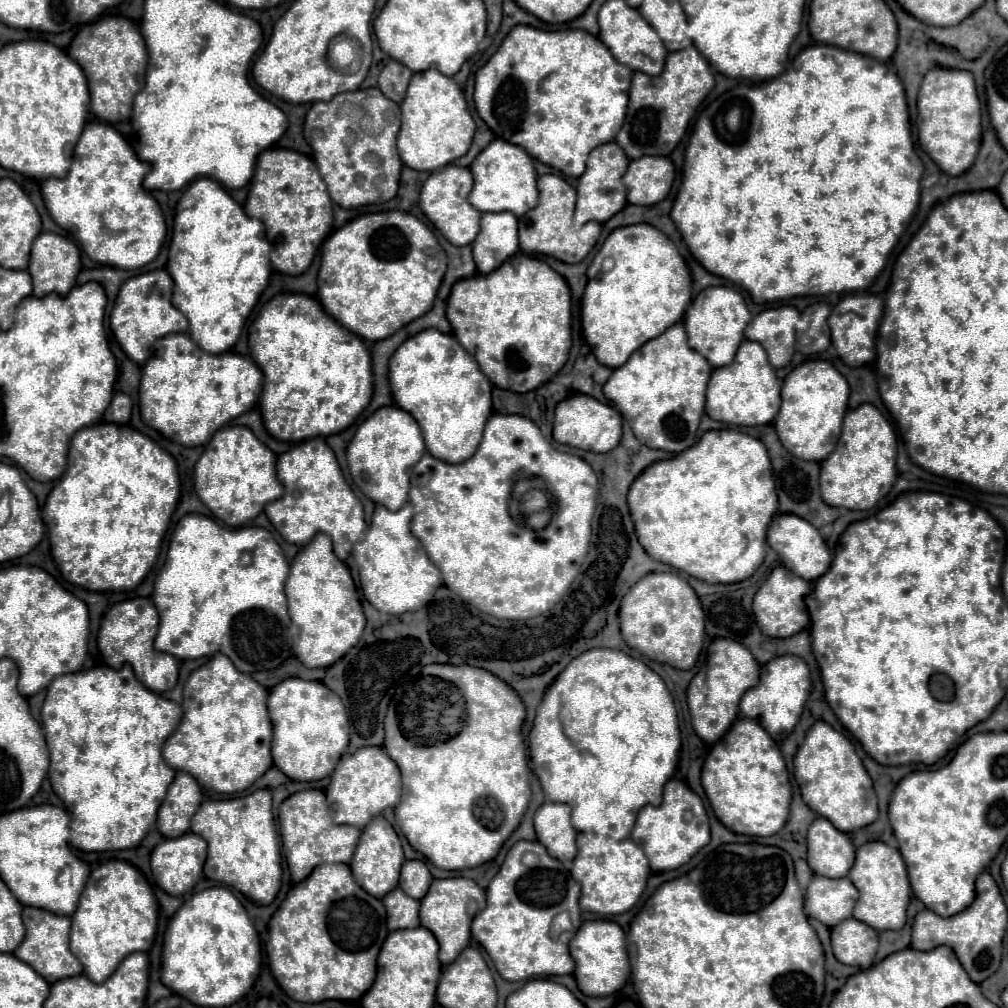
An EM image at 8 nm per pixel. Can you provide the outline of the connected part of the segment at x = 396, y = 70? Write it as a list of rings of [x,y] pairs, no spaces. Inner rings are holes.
[[[388,61],[378,77],[378,87],[388,99],[402,103],[410,77],[412,77],[412,71],[406,65],[398,61]]]

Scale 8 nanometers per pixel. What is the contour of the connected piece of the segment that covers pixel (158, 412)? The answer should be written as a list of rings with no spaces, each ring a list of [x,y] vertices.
[[[170,333],[168,337],[162,337],[152,345],[150,357],[142,367],[142,379],[140,379],[140,415],[142,421],[160,431],[164,437],[186,445],[206,445],[212,435],[228,421],[236,419],[244,411],[252,409],[260,397],[260,385],[262,385],[262,373],[258,365],[238,353],[204,353],[186,333]]]

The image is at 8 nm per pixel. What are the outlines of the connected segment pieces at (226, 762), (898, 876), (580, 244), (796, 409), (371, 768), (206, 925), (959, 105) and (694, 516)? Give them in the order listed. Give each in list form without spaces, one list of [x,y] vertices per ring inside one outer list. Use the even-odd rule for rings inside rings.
[[[222,653],[212,655],[208,663],[190,673],[184,685],[184,703],[182,703],[184,717],[178,729],[166,739],[162,747],[166,763],[172,769],[192,773],[192,777],[196,777],[196,781],[204,789],[216,793],[240,793],[248,789],[272,765],[272,755],[270,755],[272,723],[266,709],[266,697],[268,689],[262,687],[258,681],[254,681],[250,675],[240,673],[232,665],[232,661],[228,661],[228,657],[224,657]]]
[[[870,841],[856,849],[856,861],[848,873],[848,879],[856,885],[860,897],[856,901],[854,917],[858,921],[864,921],[866,925],[872,925],[876,931],[886,929],[902,929],[906,923],[906,907],[910,901],[910,883],[904,859],[898,849],[882,843],[882,841]]]
[[[548,173],[538,179],[540,201],[534,209],[518,217],[518,231],[520,231],[520,251],[524,253],[542,253],[556,257],[564,263],[580,263],[590,249],[596,245],[600,235],[600,223],[588,221],[584,225],[574,223],[574,203],[576,203],[576,189],[560,175]]]
[[[810,359],[798,365],[782,385],[782,405],[774,419],[780,443],[798,459],[822,461],[832,453],[842,431],[842,419],[848,409],[850,387],[846,379],[824,359]],[[842,411],[842,419],[840,419]]]
[[[360,747],[356,753],[344,755],[338,761],[328,789],[318,791],[324,793],[334,823],[364,829],[372,817],[380,815],[386,807],[396,807],[400,801],[400,771],[382,747]]]
[[[226,887],[204,889],[188,899],[170,919],[164,933],[162,983],[202,1007],[228,1007],[256,981],[260,939],[236,895]]]
[[[936,67],[924,75],[918,93],[918,141],[934,163],[948,175],[964,173],[980,147],[980,101],[970,71]]]
[[[706,431],[692,447],[646,467],[630,485],[628,507],[638,541],[652,559],[708,583],[736,583],[748,579],[764,561],[766,531],[778,511],[768,451],[758,439],[740,431]]]

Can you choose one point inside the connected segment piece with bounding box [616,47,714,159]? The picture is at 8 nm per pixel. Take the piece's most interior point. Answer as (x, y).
(660, 108)

